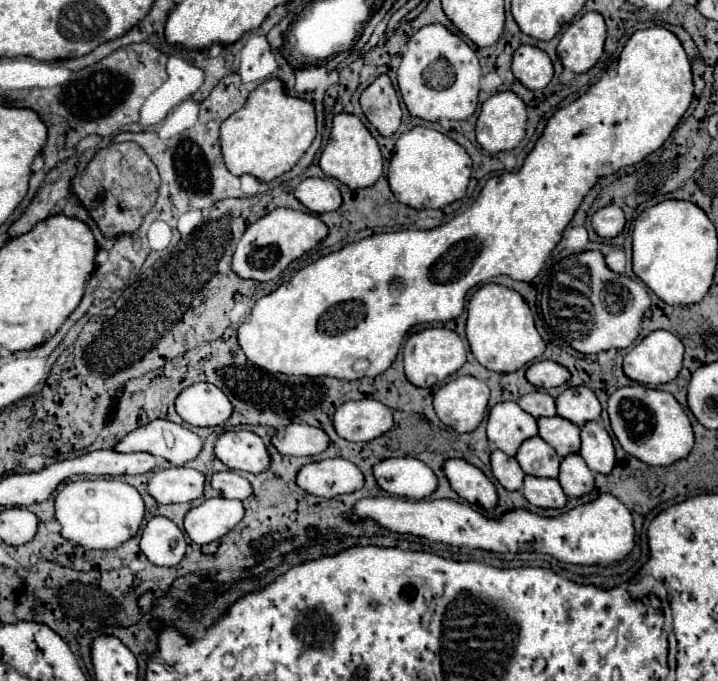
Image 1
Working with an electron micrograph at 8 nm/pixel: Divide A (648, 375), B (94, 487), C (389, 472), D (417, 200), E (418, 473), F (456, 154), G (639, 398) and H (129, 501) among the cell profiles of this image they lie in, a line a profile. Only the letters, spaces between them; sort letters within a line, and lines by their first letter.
A
B H
C E
D F
G

